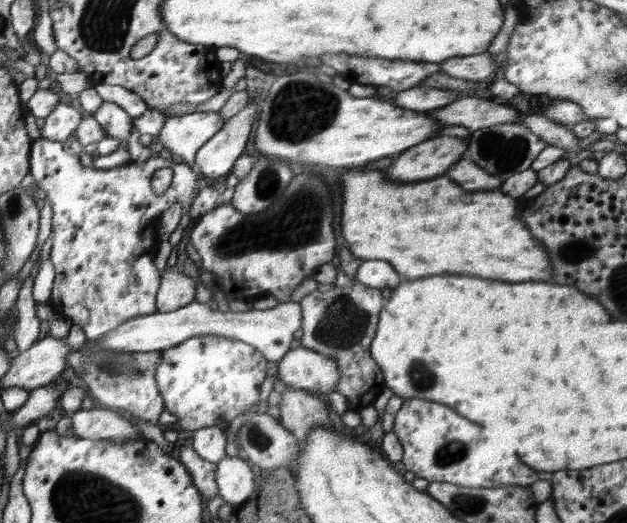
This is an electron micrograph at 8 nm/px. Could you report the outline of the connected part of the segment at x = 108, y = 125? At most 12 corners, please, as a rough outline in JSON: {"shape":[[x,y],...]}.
{"shape":[[103,101],[92,116],[106,136],[127,141],[133,118]]}

